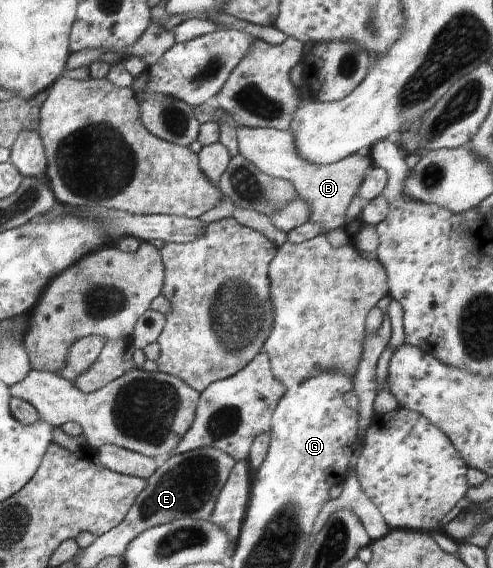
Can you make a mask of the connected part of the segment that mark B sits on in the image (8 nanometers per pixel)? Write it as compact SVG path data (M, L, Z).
M222 112L220 120L236 129L238 149L257 170L293 185L297 195L310 205L310 221L321 225L322 233L345 227L346 211L374 166L373 159L367 151L352 154L333 164L315 164L300 154L296 146L296 137L290 130L241 128L234 123L233 115L226 112Z

